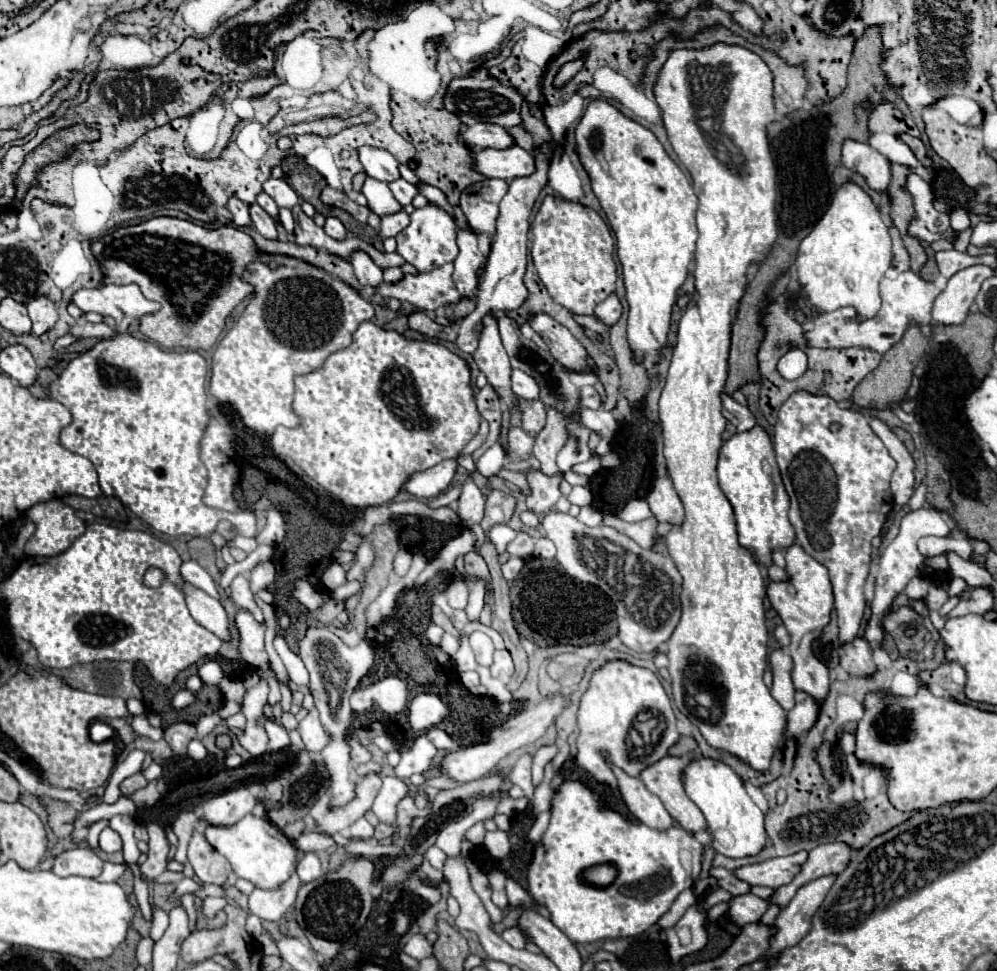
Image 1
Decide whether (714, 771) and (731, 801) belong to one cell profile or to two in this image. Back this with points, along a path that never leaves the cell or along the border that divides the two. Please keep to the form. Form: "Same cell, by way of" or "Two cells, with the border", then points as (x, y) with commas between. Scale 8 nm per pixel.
Same cell, by way of (719, 786)

